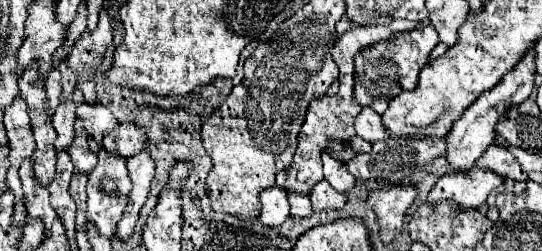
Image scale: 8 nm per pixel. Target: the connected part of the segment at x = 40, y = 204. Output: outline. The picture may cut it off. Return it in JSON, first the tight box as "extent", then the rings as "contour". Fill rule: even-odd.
{"extent":[19,159,55,233],"contour":[[[27,159],[21,169],[19,169],[19,177],[23,183],[23,191],[25,191],[25,207],[29,213],[29,219],[39,219],[45,225],[45,233],[51,231],[51,225],[55,221],[55,211],[49,205],[49,191],[43,189],[39,185],[39,181],[33,175],[33,167],[31,167],[31,159]]]}

